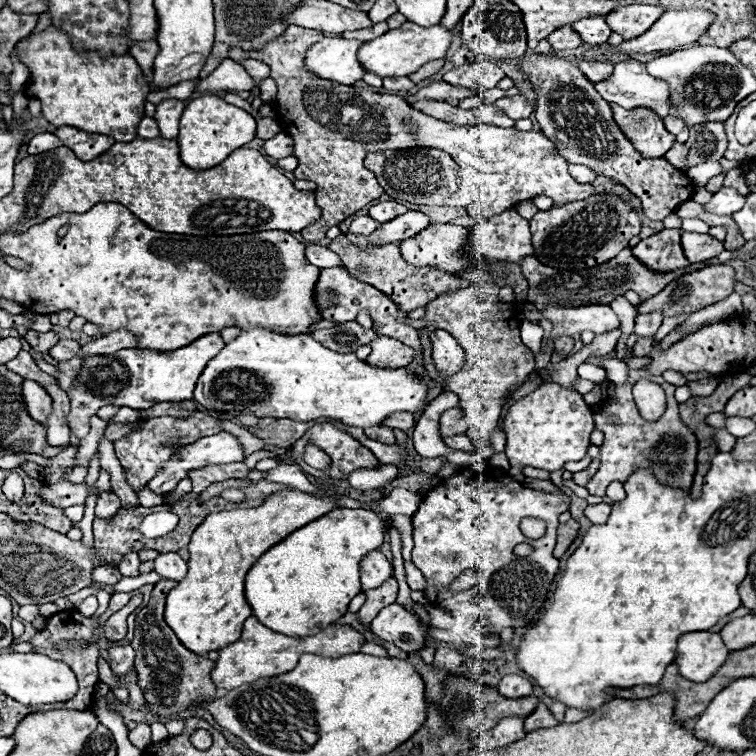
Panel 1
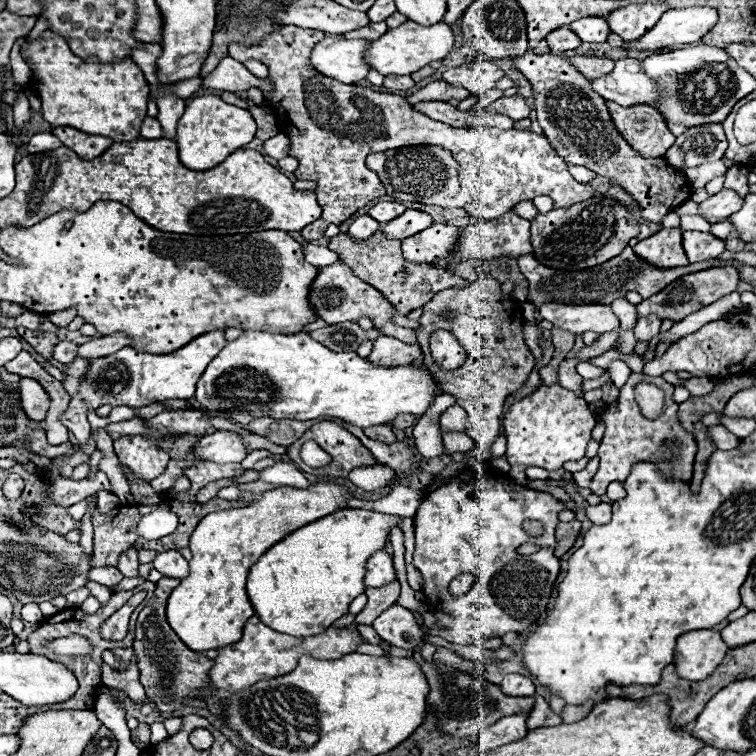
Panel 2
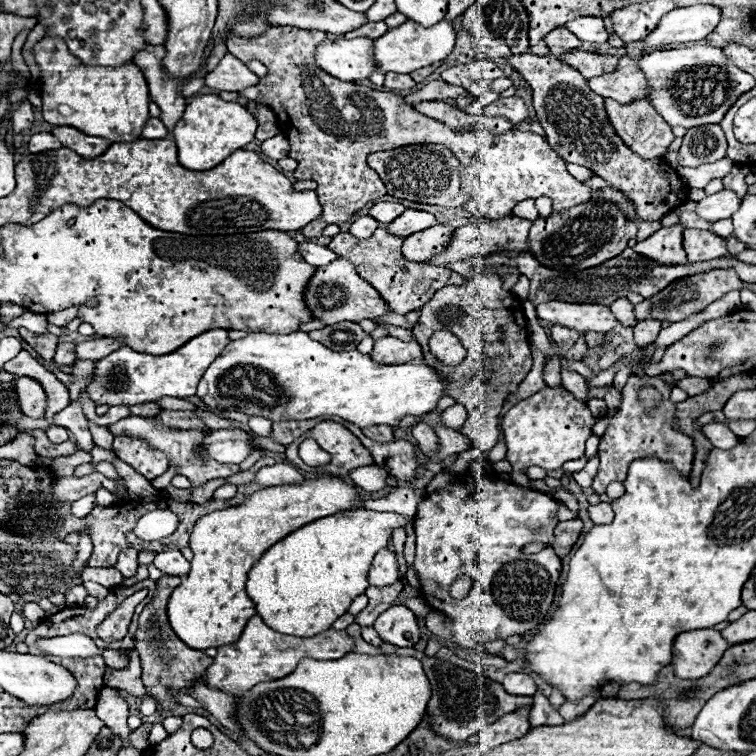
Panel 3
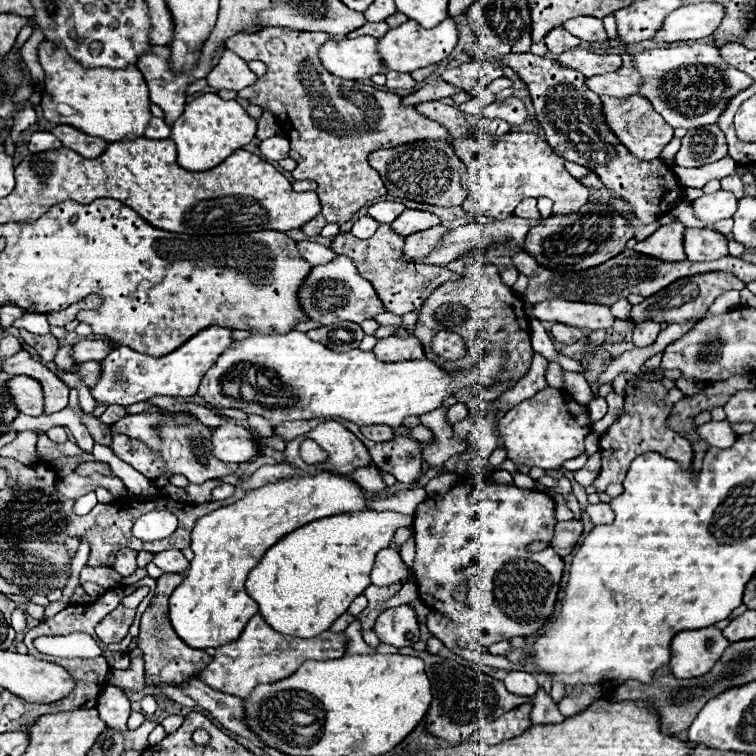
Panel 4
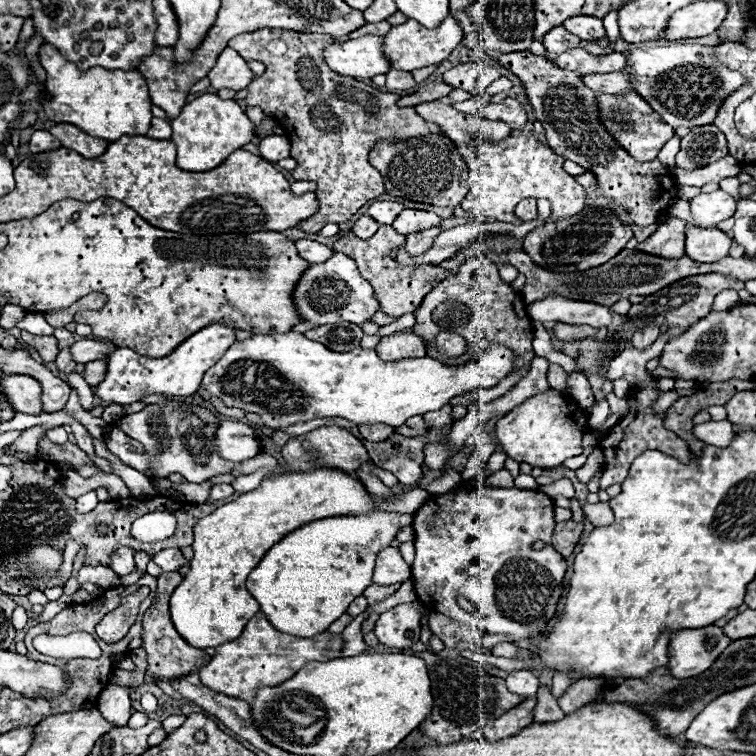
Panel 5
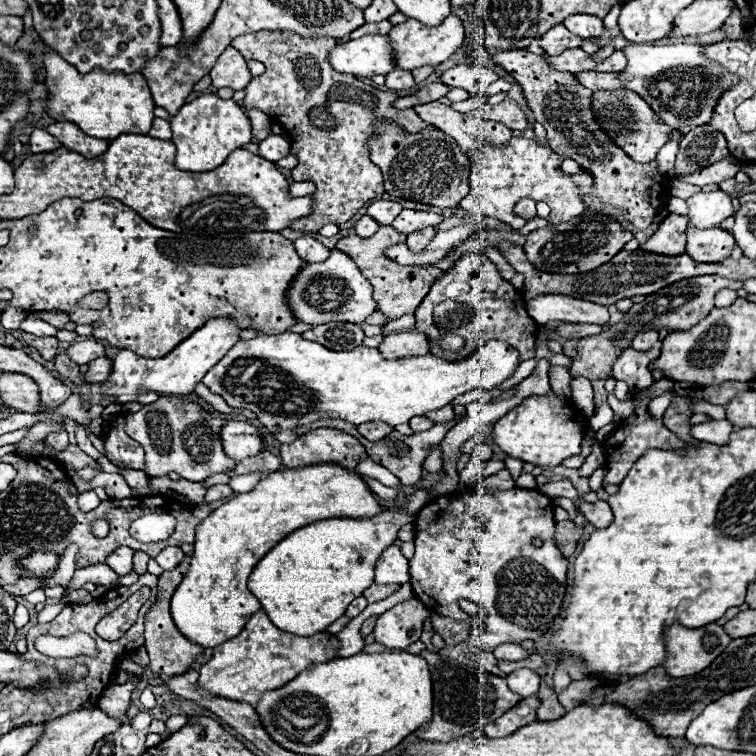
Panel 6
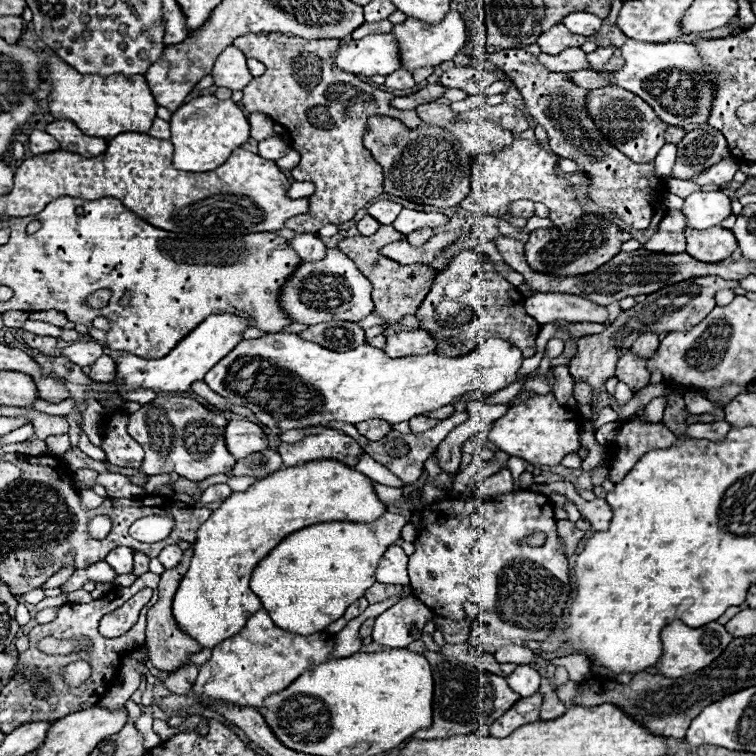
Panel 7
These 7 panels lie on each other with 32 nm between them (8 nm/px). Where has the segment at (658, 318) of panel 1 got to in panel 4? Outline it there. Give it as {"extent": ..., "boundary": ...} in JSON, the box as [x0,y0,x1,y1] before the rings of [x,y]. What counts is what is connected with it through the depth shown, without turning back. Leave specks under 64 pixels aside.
{"extent":[634,322,660,348],"boundary":[[[642,322],[634,328],[634,346],[636,348],[646,348],[650,346],[656,336],[660,332],[660,324],[658,322]]]}

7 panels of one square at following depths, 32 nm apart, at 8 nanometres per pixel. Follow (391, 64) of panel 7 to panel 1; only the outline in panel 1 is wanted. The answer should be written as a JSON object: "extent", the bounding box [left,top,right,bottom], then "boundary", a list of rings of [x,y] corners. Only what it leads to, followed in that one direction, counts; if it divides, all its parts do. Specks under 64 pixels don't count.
{"extent":[306,36,366,84],"boundary":[[[324,36],[306,54],[306,68],[320,78],[338,84],[354,84],[364,78],[366,68],[358,62],[358,50],[364,42]]]}

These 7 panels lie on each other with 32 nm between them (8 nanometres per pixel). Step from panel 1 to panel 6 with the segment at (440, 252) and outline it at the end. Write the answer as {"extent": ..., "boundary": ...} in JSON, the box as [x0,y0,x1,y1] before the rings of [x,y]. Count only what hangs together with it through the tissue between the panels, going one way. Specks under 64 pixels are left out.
{"extent":[406,228,436,252],"boundary":[[[434,228],[418,230],[418,232],[414,232],[414,234],[408,234],[406,244],[408,244],[414,252],[420,252],[420,250],[424,250],[424,248],[428,246],[428,242],[434,238],[434,234],[436,234],[436,230],[434,230]]]}

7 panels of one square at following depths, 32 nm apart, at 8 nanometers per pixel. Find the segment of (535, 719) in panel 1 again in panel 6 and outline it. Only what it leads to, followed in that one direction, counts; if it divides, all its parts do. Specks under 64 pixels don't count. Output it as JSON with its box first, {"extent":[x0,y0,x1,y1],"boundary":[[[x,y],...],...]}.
{"extent":[538,682,566,720],"boundary":[[[546,682],[540,684],[538,696],[540,696],[540,700],[542,700],[542,702],[540,702],[540,708],[538,708],[538,720],[556,720],[556,718],[560,718],[560,716],[566,714],[566,710],[564,710],[562,704],[558,702],[554,690],[552,690]]]}

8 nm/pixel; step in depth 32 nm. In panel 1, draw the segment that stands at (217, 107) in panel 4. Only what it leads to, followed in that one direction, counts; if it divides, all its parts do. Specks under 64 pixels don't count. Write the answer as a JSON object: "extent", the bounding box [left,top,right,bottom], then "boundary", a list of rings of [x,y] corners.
{"extent":[178,96,256,170],"boundary":[[[202,96],[192,100],[178,126],[178,144],[180,160],[192,170],[208,170],[224,162],[234,150],[242,148],[256,136],[256,120],[242,108],[226,104],[218,96]]]}

